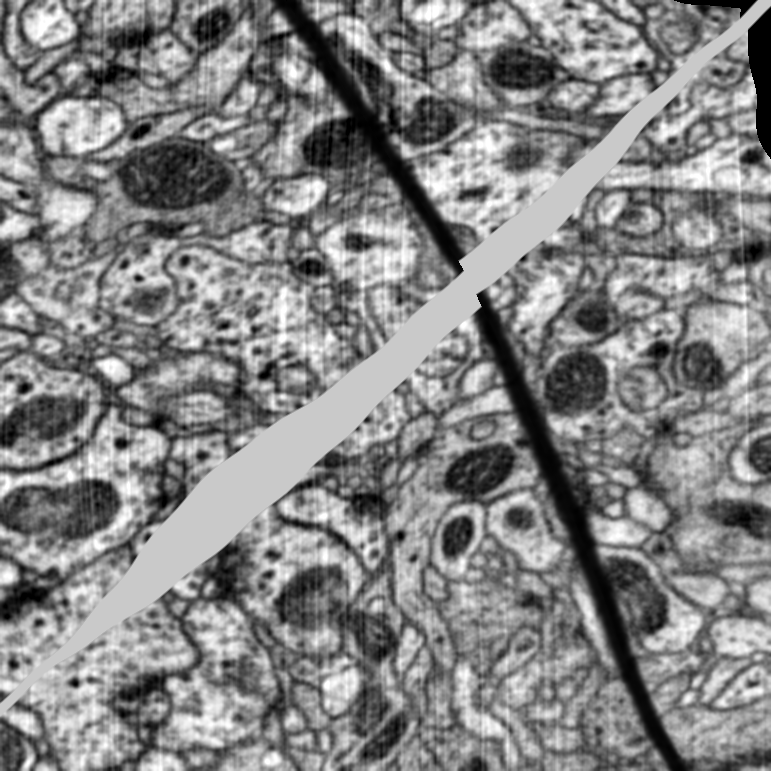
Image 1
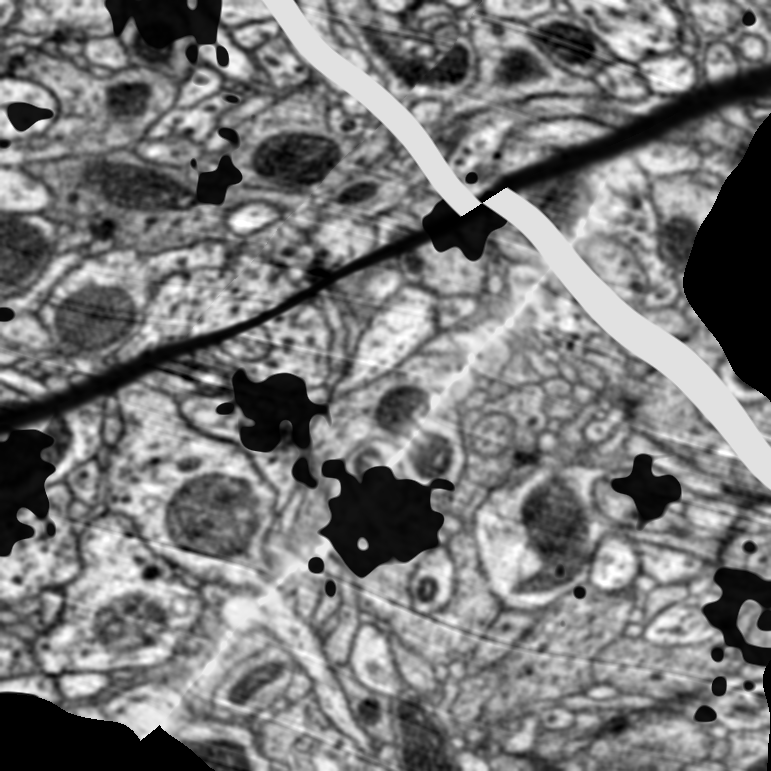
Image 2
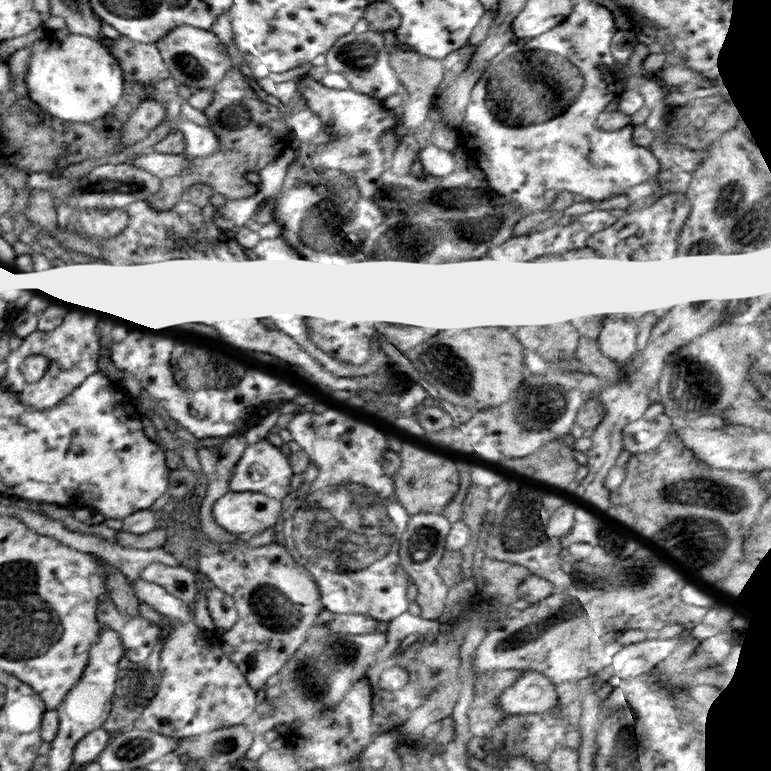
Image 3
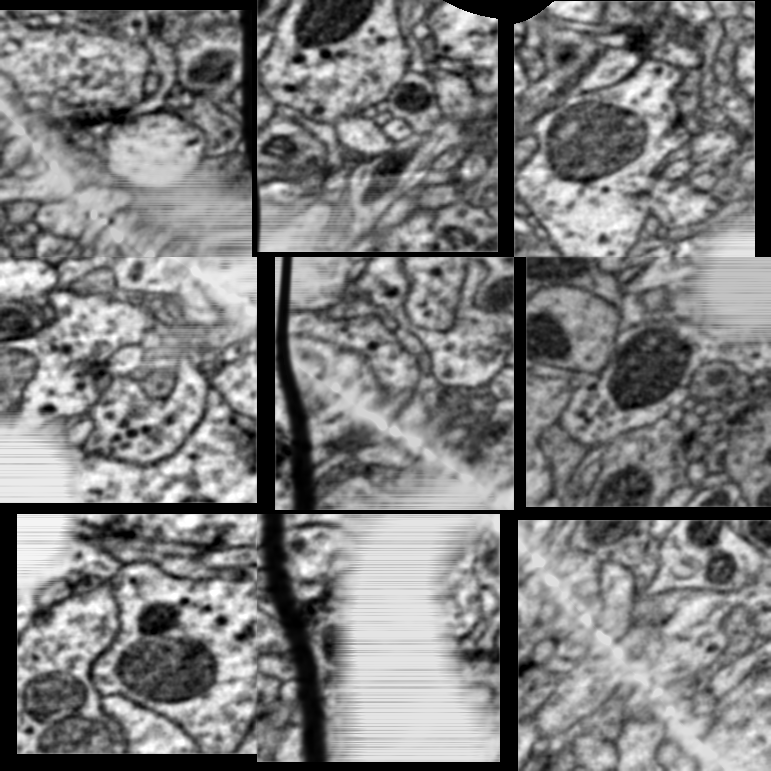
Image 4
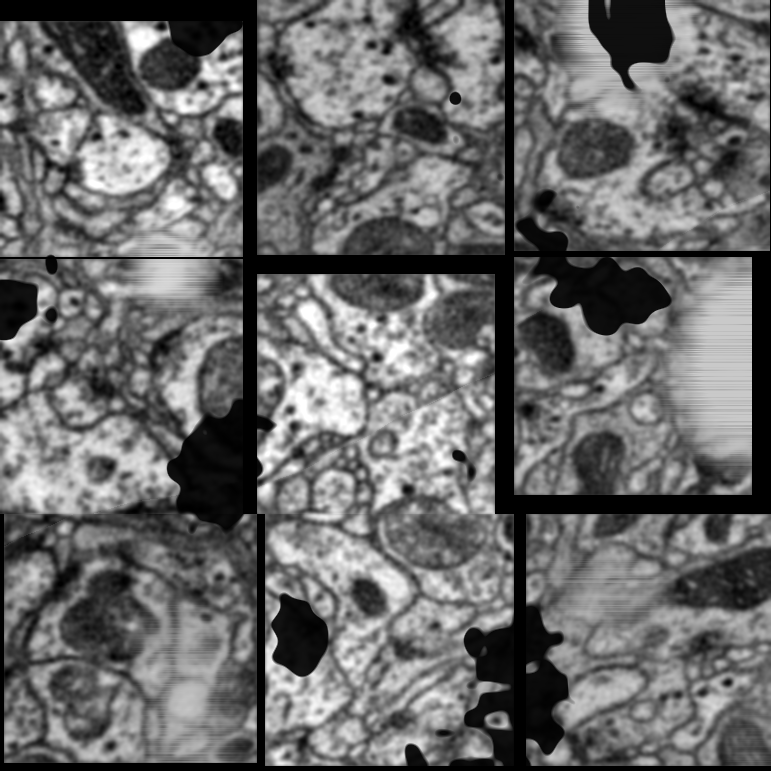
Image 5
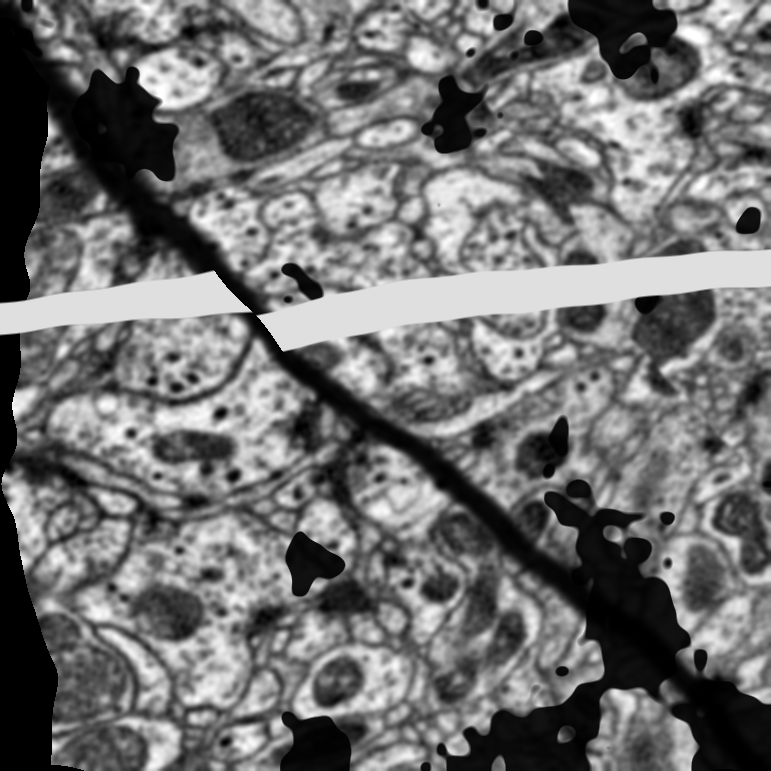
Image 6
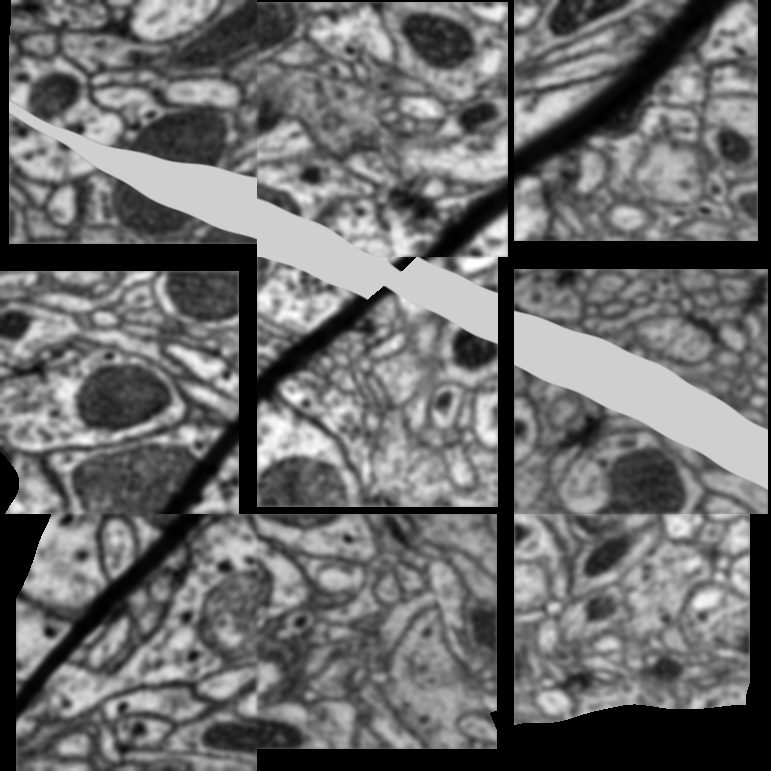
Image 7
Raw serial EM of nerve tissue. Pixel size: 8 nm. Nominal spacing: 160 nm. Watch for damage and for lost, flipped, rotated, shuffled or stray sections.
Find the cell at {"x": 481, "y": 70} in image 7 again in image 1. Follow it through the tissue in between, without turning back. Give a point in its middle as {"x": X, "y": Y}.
{"x": 342, "y": 136}

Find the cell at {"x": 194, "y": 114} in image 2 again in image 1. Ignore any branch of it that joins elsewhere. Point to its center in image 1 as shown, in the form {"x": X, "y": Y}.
{"x": 210, "y": 126}

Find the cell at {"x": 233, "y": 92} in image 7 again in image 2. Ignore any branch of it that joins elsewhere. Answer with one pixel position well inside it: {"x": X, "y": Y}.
{"x": 0, "y": 188}

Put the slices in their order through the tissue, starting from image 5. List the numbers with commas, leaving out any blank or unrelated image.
5, 3, 4, 6, 1, 2, 7

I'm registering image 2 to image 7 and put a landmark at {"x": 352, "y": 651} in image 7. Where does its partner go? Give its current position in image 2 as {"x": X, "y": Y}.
{"x": 267, "y": 676}

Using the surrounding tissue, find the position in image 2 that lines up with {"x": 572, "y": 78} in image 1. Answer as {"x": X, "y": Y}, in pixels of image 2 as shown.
{"x": 608, "y": 51}

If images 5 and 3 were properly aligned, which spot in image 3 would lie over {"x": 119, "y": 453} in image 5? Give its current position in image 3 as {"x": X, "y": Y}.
{"x": 93, "y": 426}

